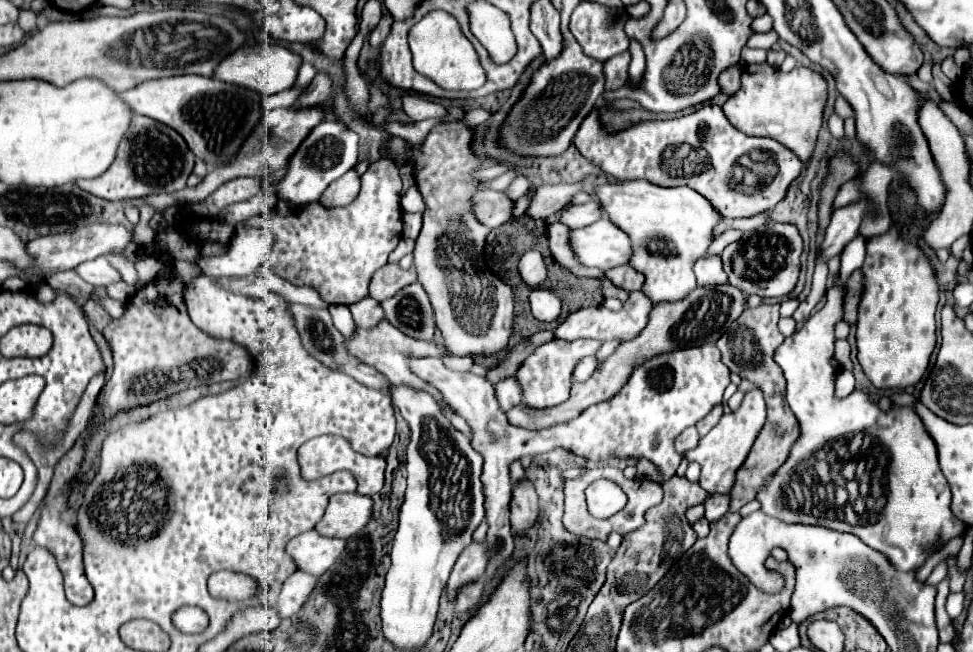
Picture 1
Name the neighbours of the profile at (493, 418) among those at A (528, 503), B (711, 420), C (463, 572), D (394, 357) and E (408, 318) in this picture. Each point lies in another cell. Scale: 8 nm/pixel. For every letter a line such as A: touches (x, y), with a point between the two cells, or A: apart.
A: touches (509, 510)
B: touches (707, 413)
C: touches (488, 557)
D: touches (422, 377)
E: apart

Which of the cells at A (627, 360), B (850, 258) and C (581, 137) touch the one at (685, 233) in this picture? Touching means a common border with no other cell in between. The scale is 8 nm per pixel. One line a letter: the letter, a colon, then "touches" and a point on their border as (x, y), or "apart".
A: touches (679, 299)
B: apart
C: touches (678, 185)

